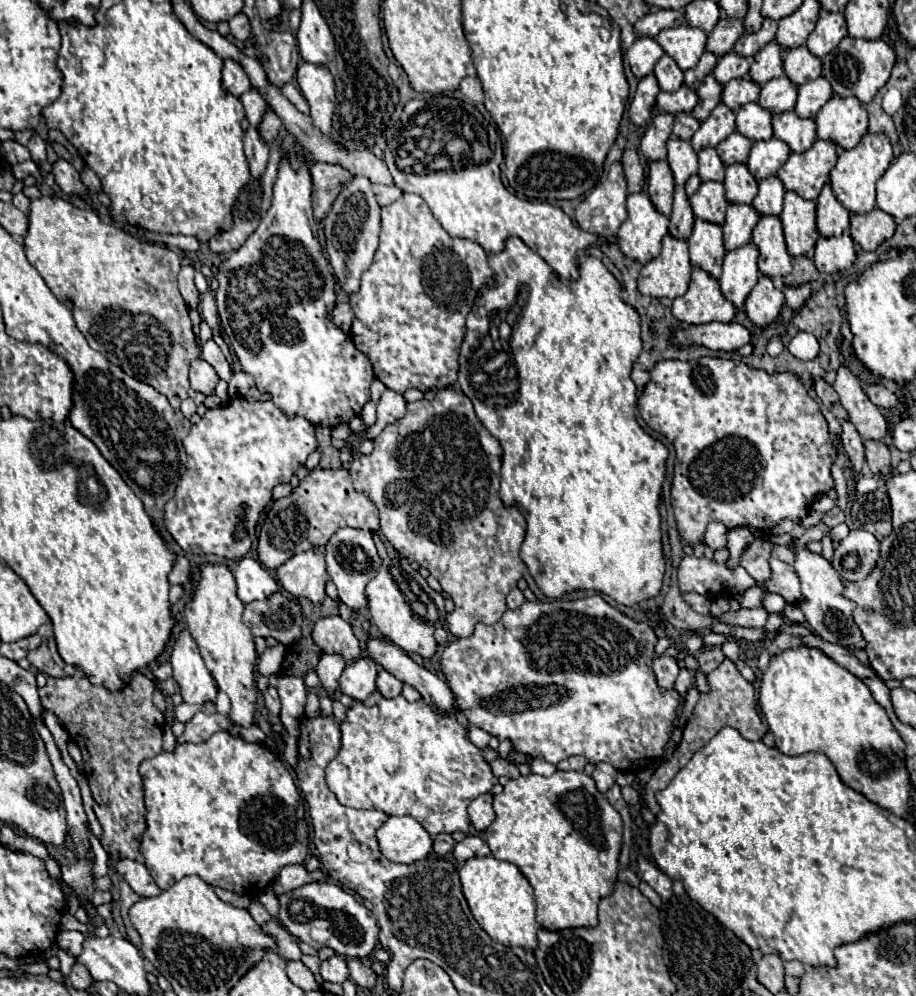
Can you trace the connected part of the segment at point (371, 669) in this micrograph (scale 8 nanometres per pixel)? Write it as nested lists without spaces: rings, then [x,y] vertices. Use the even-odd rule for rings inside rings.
[[[365,656],[345,666],[339,678],[339,688],[343,694],[363,702],[371,692],[375,692],[377,688],[375,680],[377,680],[377,664],[369,656]]]

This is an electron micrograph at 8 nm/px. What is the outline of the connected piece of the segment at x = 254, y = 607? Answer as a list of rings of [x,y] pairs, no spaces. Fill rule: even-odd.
[[[275,592],[261,602],[247,604],[243,612],[243,622],[253,636],[271,636],[277,642],[291,646],[301,638],[303,612],[293,598],[283,592]]]

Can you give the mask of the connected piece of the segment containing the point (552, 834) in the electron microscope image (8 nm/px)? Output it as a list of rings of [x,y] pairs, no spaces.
[[[561,772],[553,776],[521,776],[509,780],[501,794],[495,796],[495,822],[483,832],[491,854],[497,860],[511,862],[521,868],[525,878],[535,890],[537,922],[549,932],[565,928],[595,928],[597,926],[597,904],[601,898],[611,896],[617,882],[617,866],[621,852],[621,816],[609,804],[605,794],[597,792],[593,778],[585,772]]]

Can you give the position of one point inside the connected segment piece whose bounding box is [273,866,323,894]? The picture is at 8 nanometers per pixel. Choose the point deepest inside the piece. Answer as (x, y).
(290, 878)

